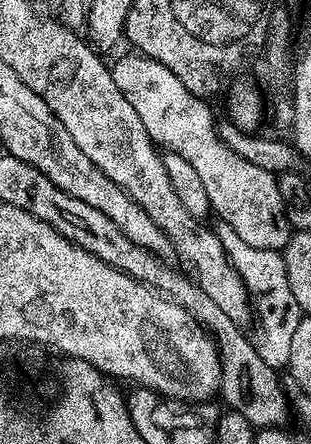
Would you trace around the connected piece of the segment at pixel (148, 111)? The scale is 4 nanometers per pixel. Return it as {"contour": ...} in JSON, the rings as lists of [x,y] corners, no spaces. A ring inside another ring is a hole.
{"contour":[[[139,53],[131,54],[122,56],[116,64],[113,62],[110,70],[114,85],[118,85],[122,97],[134,105],[152,142],[157,145],[165,143],[168,151],[190,161],[190,166],[198,172],[198,178],[206,188],[212,211],[220,214],[219,222],[230,225],[246,244],[255,249],[283,249],[293,230],[284,212],[282,193],[276,184],[277,176],[266,169],[258,169],[258,165],[250,165],[246,157],[238,157],[234,149],[220,140],[217,120],[212,120],[212,111],[208,108],[209,100],[190,93],[184,80],[156,59]]]}

